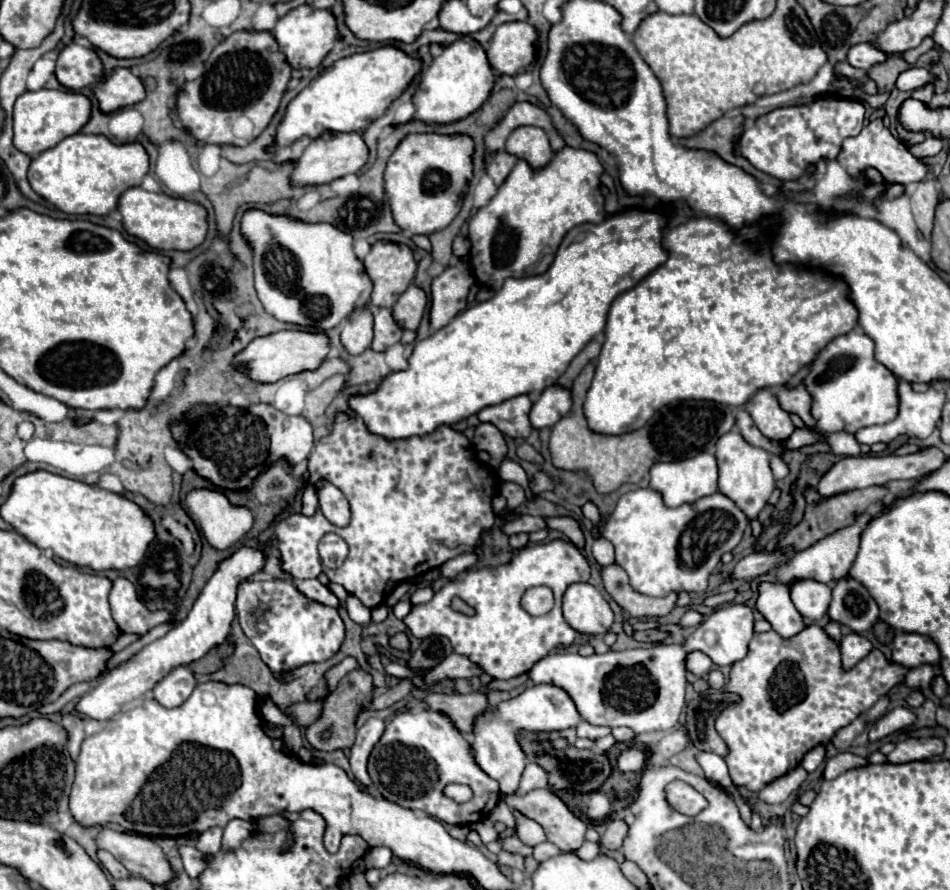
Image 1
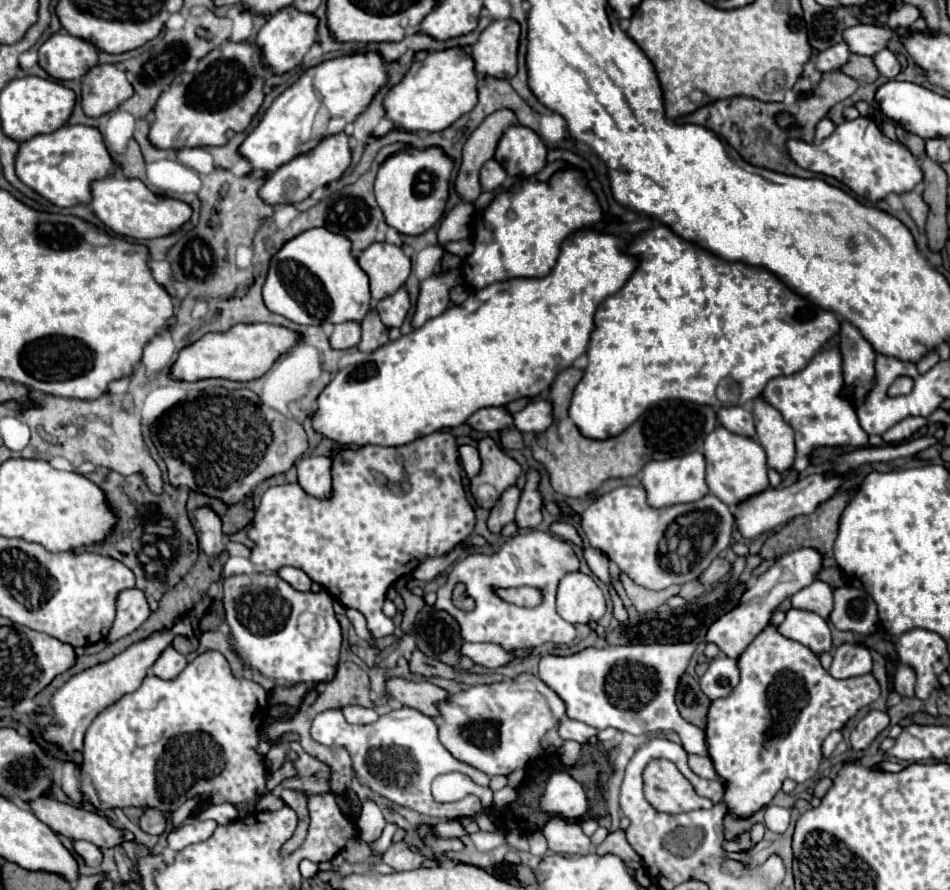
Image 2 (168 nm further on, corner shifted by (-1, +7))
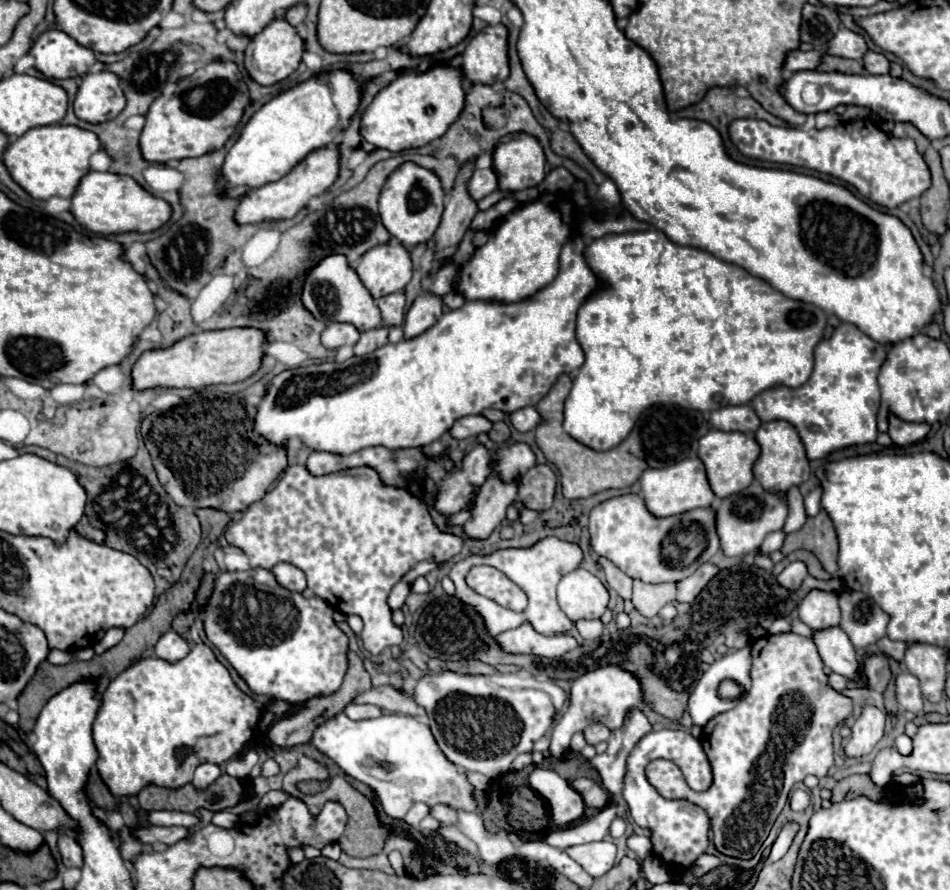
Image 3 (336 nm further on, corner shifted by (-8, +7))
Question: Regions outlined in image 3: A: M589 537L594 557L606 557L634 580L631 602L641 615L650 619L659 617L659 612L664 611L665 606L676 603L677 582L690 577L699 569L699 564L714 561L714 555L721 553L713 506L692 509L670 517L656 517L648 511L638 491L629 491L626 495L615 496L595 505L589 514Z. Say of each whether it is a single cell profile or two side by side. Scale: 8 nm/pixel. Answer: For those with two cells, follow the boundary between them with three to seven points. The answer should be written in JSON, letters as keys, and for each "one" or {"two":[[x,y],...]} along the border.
{"A":{"two":[[634,580],[638,579],[654,584],[668,581],[676,583]]}}

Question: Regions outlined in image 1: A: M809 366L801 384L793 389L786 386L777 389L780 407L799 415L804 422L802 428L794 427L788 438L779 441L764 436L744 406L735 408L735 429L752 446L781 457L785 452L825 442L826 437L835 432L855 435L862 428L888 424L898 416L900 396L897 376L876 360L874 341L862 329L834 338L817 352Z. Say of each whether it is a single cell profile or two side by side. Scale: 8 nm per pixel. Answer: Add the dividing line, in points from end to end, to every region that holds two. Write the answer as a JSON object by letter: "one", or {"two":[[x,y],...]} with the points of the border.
{"A":{"two":[[802,383],[810,398],[809,413],[814,420],[812,425],[804,425]]}}

